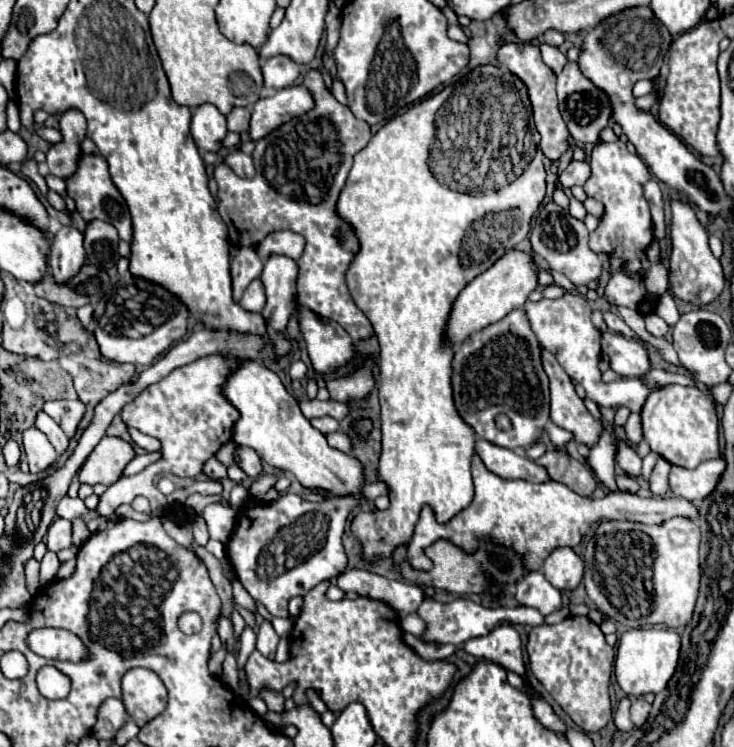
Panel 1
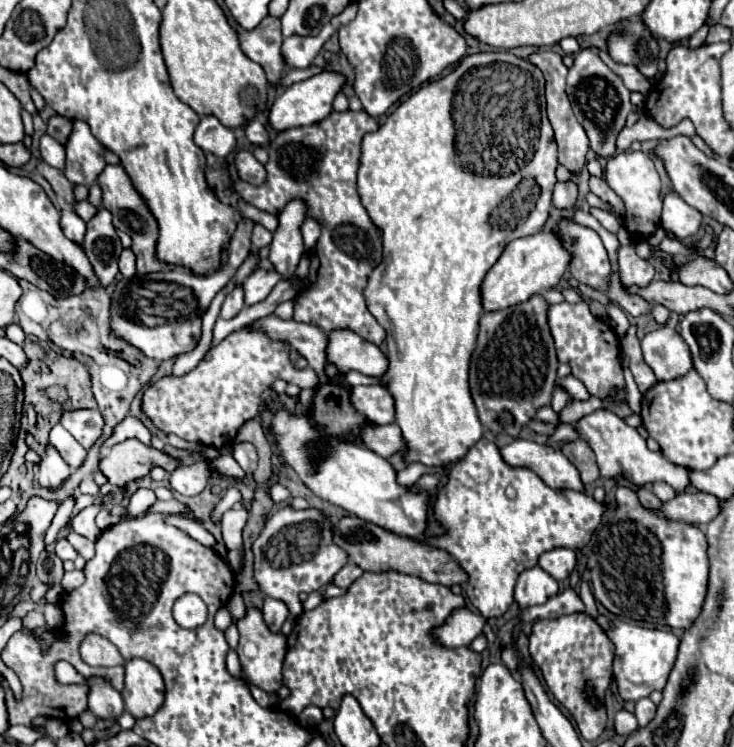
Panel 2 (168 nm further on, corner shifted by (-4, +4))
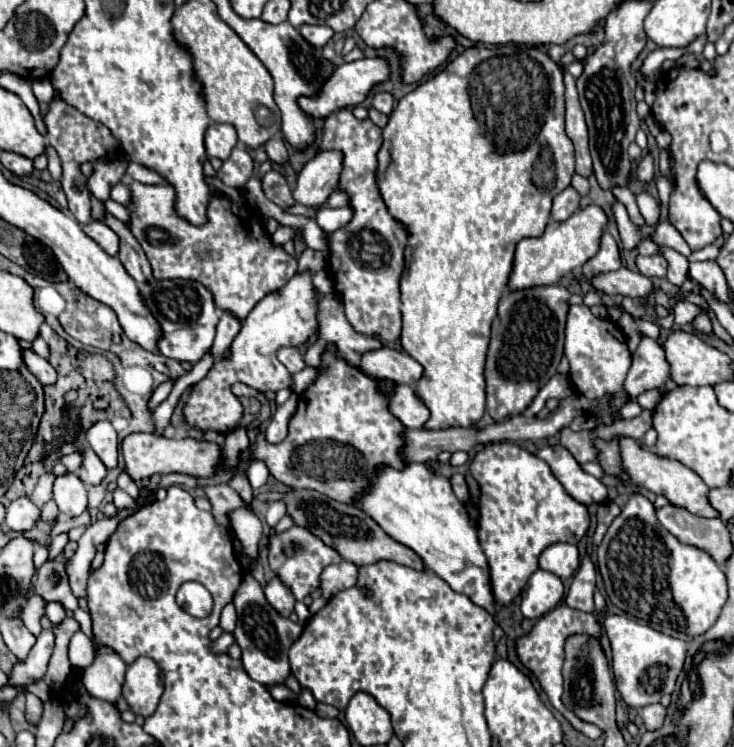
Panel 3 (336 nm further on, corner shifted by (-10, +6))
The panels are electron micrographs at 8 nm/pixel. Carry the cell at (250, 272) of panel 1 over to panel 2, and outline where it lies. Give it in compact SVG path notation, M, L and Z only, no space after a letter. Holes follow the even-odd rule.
M237 285L237 287L225 297L225 303L223 303L223 307L221 307L221 317L223 317L223 319L235 317L235 315L241 311L243 305L245 305L245 303L243 303L243 287Z

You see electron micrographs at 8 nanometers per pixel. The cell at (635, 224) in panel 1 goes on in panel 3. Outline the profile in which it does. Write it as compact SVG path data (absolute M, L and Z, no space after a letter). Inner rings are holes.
M645 155L641 159L641 163L637 165L637 179L639 181L651 181L653 177L655 177L655 173L653 173L653 157Z

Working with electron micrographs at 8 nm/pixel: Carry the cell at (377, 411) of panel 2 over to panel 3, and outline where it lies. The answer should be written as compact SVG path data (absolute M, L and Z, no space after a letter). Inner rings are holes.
M397 385L389 395L391 413L409 429L421 429L427 423L429 409L419 401L419 395L409 385Z

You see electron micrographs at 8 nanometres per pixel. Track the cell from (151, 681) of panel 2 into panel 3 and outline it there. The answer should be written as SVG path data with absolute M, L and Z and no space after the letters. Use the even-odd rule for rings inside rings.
M139 657L125 671L125 683L121 689L125 701L133 713L149 717L163 695L163 679L157 663L149 657Z

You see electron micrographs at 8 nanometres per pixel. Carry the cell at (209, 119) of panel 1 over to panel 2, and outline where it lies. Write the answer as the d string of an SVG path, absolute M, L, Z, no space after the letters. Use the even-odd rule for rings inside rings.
M203 115L195 129L195 143L203 151L211 151L217 157L227 157L235 151L235 131L225 127L215 115Z

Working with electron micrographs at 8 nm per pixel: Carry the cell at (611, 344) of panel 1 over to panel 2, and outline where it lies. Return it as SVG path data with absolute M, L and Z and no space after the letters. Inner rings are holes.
M669 325L647 333L641 339L641 351L657 381L671 381L685 375L693 367L687 343Z

